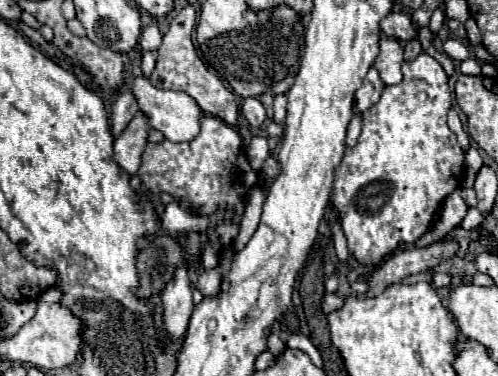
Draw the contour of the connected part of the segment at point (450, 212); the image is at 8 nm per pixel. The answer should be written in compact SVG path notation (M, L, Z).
M458 188L458 190L454 190L454 192L446 198L444 208L442 208L442 214L440 214L440 220L438 220L422 238L418 238L418 240L414 242L414 246L420 248L420 246L430 246L430 244L434 244L434 242L440 242L440 240L446 238L454 228L458 228L458 226L462 224L466 212L468 212L468 206L464 204L464 200L462 200L462 196L460 196L460 188Z

